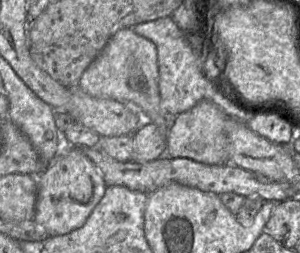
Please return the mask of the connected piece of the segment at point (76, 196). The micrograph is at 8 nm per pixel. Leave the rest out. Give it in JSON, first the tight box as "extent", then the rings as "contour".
{"extent":[33,146,107,237],"contour":[[[66,146],[61,149],[56,158],[47,164],[37,181],[38,195],[33,219],[46,229],[49,237],[64,235],[81,228],[107,189],[100,170],[80,146]]]}

